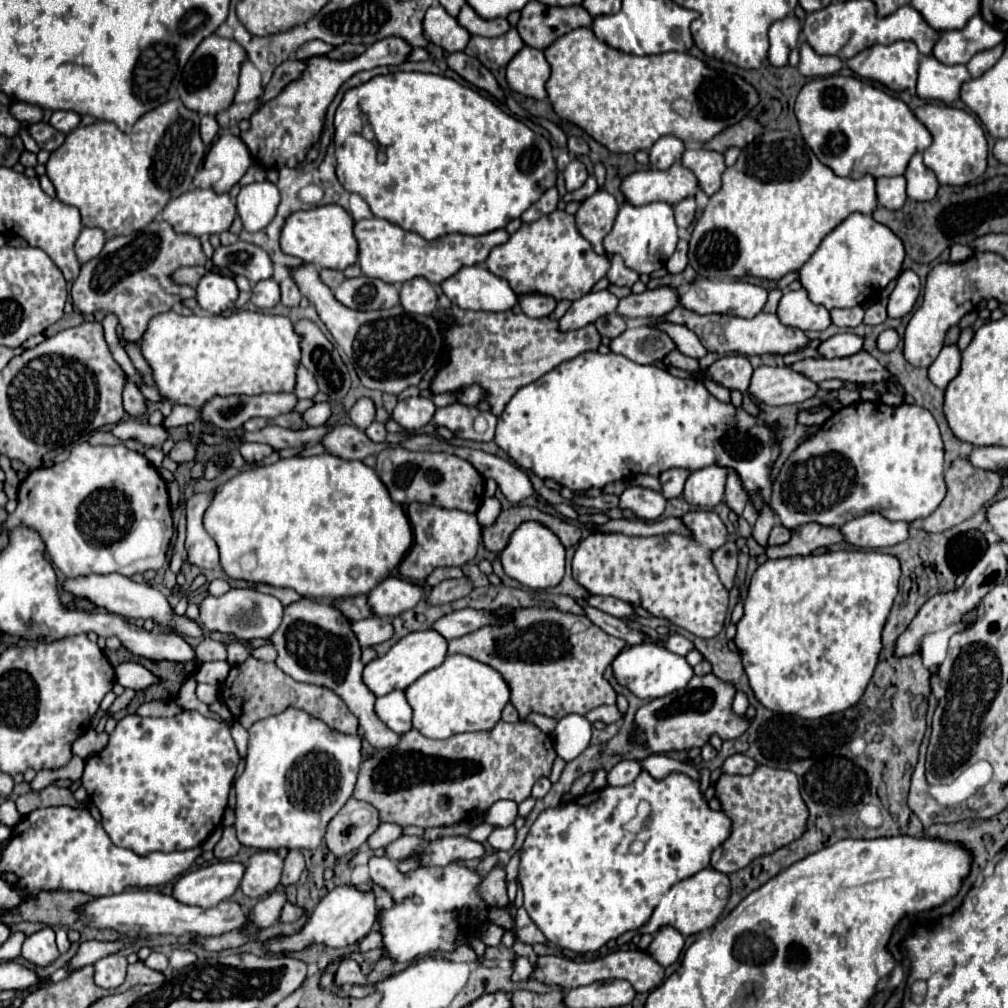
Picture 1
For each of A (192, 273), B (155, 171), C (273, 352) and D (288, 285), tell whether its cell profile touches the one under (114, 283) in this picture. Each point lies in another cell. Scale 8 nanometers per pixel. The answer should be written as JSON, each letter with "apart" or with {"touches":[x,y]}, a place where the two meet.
{"A":{"touches":[183,283]},"B":{"touches":[134,231]},"C":{"touches":[154,317]},"D":"apart"}

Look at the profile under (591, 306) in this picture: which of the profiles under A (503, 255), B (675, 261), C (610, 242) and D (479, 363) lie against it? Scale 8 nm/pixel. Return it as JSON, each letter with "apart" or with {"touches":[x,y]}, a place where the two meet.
{"A":{"touches":[583,295]},"B":"apart","C":"apart","D":{"touches":[572,329]}}

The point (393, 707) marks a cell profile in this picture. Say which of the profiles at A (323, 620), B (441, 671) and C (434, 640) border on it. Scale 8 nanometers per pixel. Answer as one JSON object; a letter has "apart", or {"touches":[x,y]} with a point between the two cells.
{"A":{"touches":[382,720]},"B":{"touches":[409,708]},"C":{"touches":[391,691]}}

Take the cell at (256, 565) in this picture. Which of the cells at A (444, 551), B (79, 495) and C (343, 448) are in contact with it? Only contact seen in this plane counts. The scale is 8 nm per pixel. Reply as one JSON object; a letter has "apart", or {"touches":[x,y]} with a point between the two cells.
{"A":{"touches":[412,535]},"B":"apart","C":{"touches":[343,457]}}

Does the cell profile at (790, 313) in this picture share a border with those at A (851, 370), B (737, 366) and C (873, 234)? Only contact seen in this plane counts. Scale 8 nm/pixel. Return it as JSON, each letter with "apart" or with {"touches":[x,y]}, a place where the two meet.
{"A":"apart","B":"apart","C":{"touches":[813,301]}}

